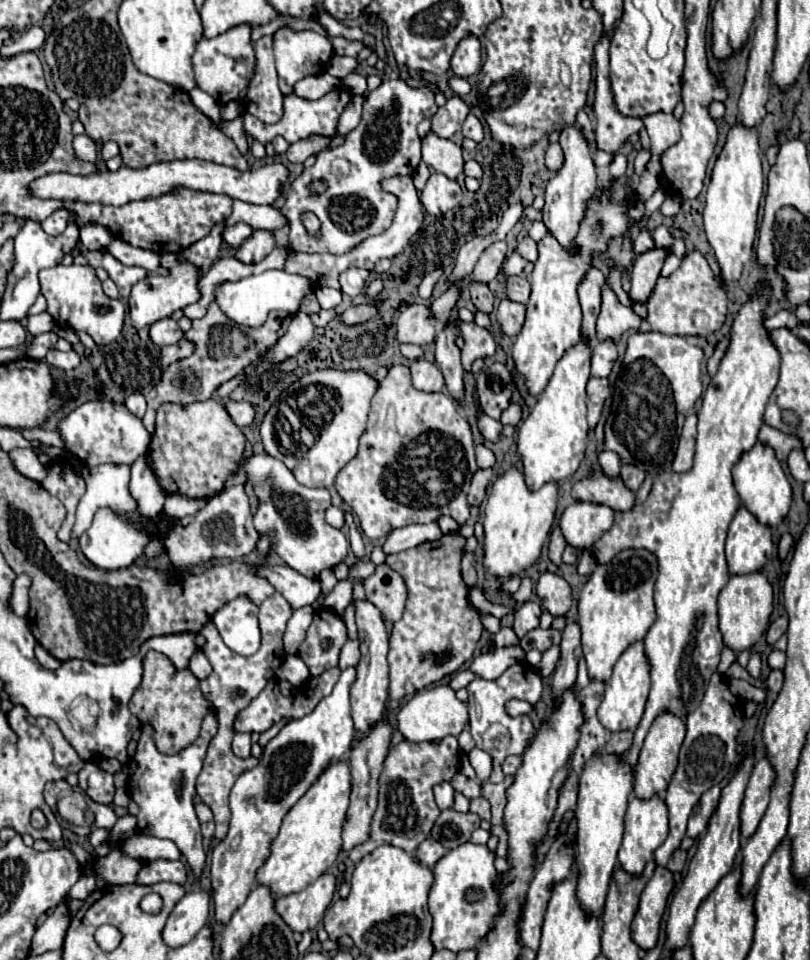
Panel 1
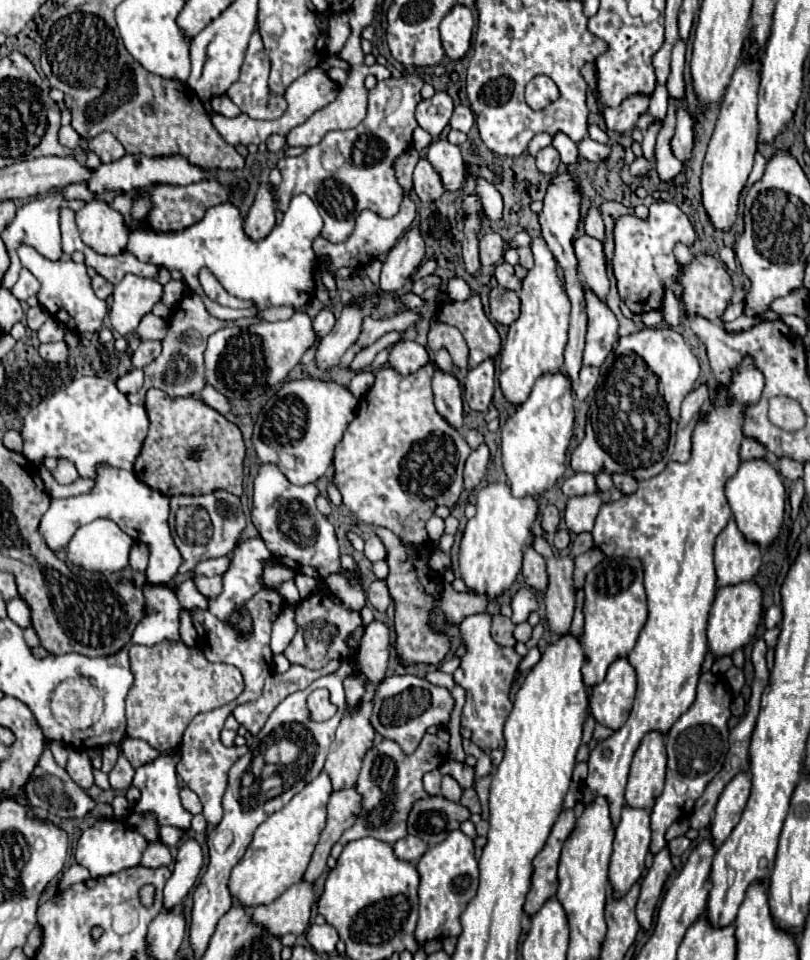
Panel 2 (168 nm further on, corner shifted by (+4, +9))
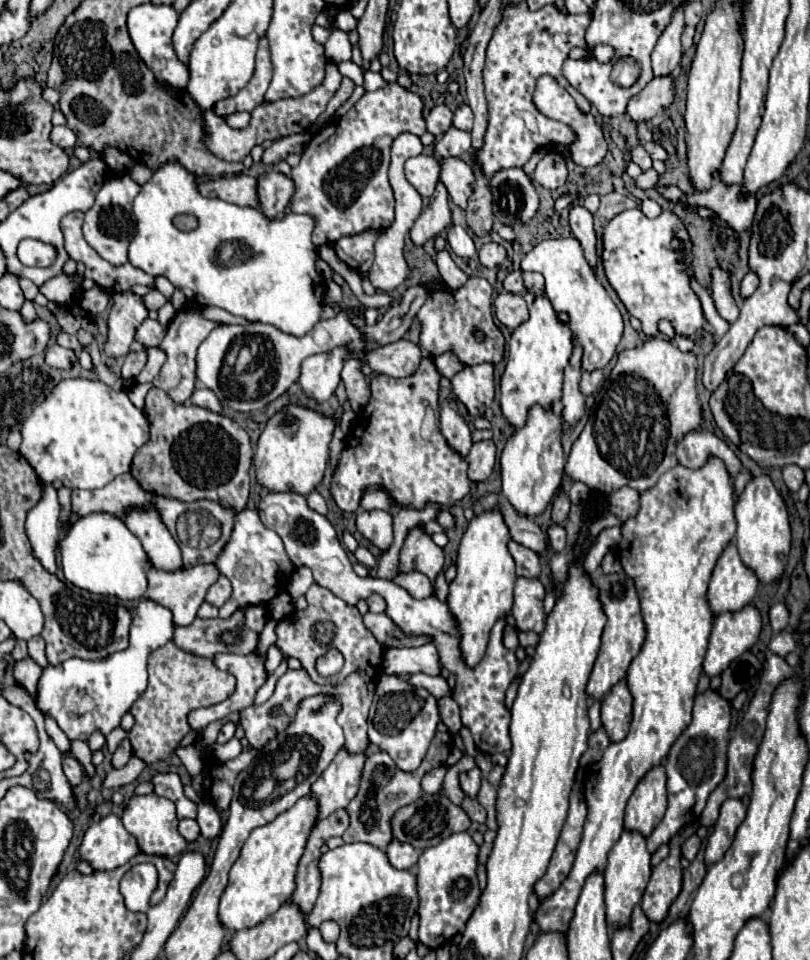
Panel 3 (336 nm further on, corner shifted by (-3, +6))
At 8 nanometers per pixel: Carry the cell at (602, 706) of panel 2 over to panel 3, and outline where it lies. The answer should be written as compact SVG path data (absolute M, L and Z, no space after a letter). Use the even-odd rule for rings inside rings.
M618 682L602 700L602 726L610 742L620 742L628 734L632 720L632 694L626 682Z

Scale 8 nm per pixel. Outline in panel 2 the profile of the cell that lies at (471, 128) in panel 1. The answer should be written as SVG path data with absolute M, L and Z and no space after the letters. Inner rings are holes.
M457 105L455 111L453 111L453 117L451 117L451 123L449 125L453 129L459 129L463 133L469 133L469 129L473 127L473 123L475 123L473 111L469 107L465 107L465 105Z

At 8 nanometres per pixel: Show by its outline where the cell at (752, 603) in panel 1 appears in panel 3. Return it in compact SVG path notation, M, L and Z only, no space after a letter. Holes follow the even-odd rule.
M744 606L738 612L724 612L714 618L708 652L704 656L704 674L718 676L732 660L754 646L762 628L760 612L754 606Z

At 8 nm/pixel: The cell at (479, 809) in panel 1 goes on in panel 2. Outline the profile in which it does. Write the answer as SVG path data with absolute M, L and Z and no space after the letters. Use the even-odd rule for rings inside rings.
M465 789L463 791L461 805L465 805L471 813L481 813L481 805L479 805L479 797L477 797L475 789Z

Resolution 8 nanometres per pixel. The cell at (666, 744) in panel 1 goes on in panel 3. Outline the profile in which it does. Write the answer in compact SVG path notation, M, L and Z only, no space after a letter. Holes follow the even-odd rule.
M652 768L636 786L624 814L624 830L640 832L644 838L652 834L666 812L666 776L664 768Z

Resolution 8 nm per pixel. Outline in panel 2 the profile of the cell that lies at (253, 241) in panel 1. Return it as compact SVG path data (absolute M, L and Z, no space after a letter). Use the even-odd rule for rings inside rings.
M261 185L243 229L247 237L253 237L253 241L261 241L261 237L267 237L271 233L273 225L275 225L275 197L269 185Z

